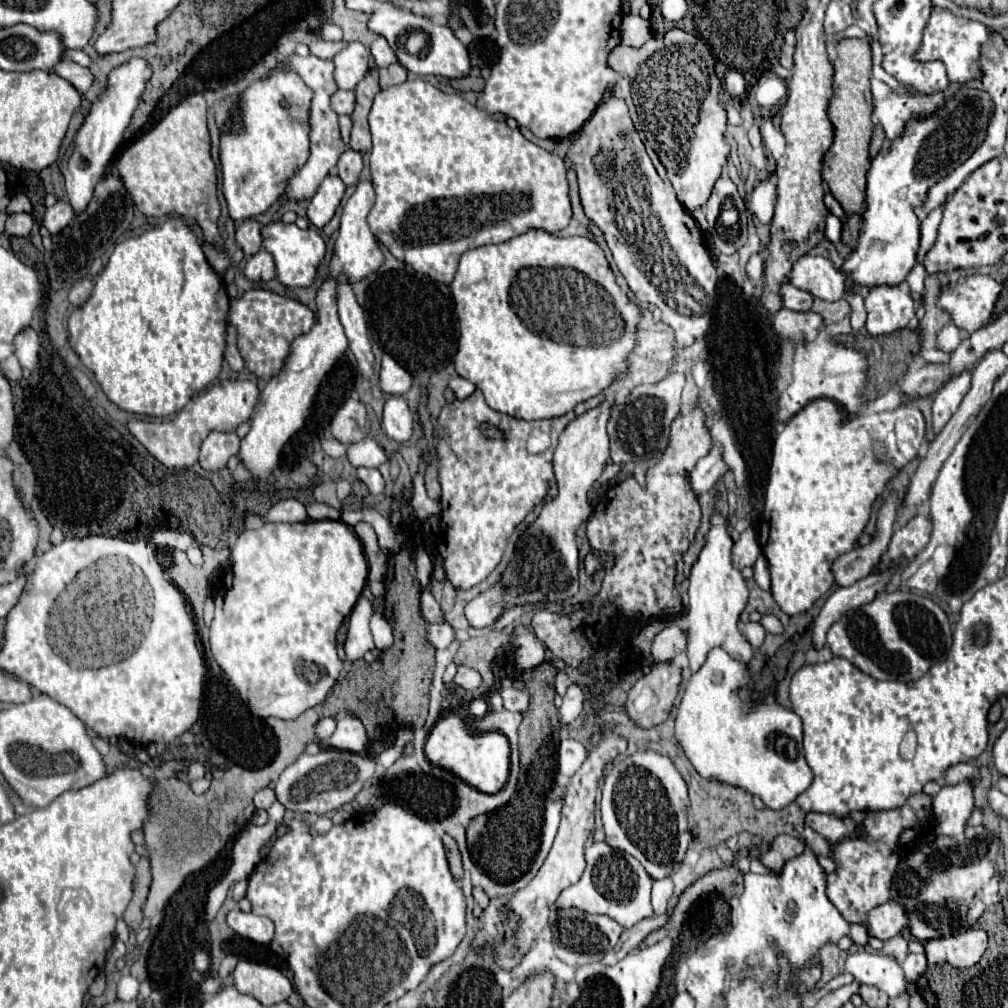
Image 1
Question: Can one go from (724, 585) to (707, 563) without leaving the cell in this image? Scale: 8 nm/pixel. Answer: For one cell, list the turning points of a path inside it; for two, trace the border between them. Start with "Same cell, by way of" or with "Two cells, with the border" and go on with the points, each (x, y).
Same cell, by way of (714, 575)

